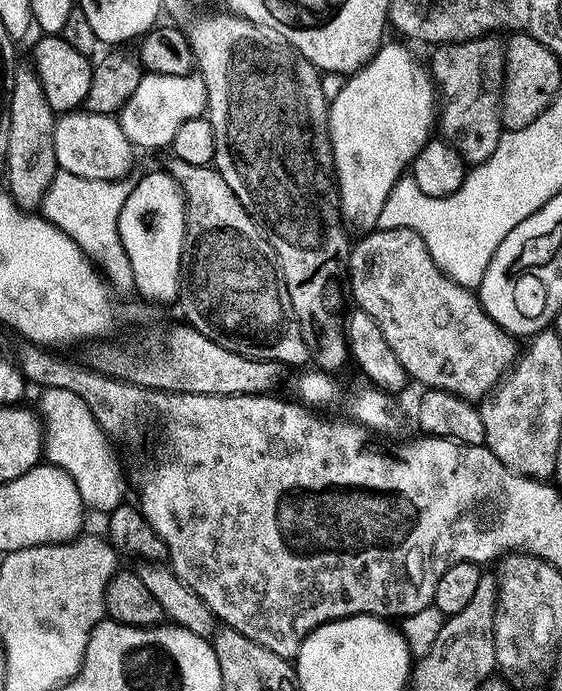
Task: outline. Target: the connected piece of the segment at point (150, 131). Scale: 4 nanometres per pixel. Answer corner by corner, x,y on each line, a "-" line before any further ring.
157,72
146,74
138,82
138,90
130,94
126,106
118,113
123,134
137,149
164,148
171,145
178,130
184,122
198,119
205,115
208,107
208,87
198,74
190,76
171,76

